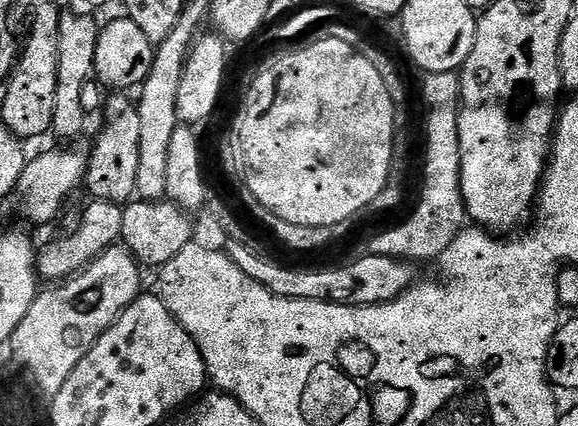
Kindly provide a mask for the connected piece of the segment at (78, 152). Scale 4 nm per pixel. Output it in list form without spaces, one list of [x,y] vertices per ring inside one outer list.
[[[78,138],[73,142],[67,143],[62,148],[54,148],[51,152],[42,152],[38,157],[27,159],[26,166],[19,176],[16,187],[16,197],[18,196],[18,204],[22,207],[22,212],[34,224],[50,224],[62,212],[62,207],[66,204],[66,199],[73,194],[77,188],[83,187],[86,171],[88,170],[88,162],[90,161],[91,141],[86,138]]]

